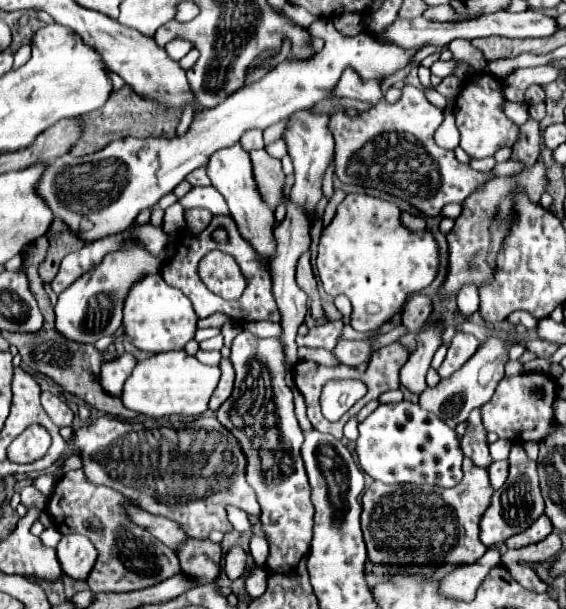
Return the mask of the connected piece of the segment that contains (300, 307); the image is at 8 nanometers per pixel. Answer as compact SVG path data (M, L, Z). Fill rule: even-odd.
M288 201L288 213L286 213L286 219L276 227L274 235L278 239L278 255L274 257L274 267L270 269L272 271L272 283L274 283L274 297L276 297L276 303L278 303L278 309L282 313L282 341L286 345L286 363L290 365L292 361L298 361L296 357L296 331L300 327L300 323L304 321L304 315L306 315L306 293L302 289L298 289L296 285L296 265L298 265L298 259L304 251L308 251L310 247L310 237L308 237L308 223L306 223L306 215L302 211L298 211L298 207Z

